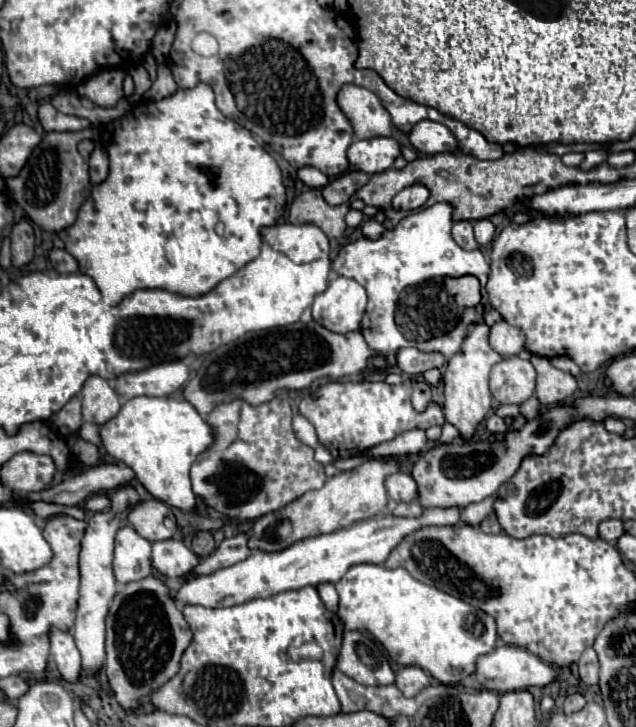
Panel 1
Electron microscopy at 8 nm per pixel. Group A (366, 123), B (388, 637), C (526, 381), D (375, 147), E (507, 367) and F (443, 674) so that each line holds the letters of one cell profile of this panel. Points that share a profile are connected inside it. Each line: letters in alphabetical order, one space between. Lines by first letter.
A
B F
C E
D

